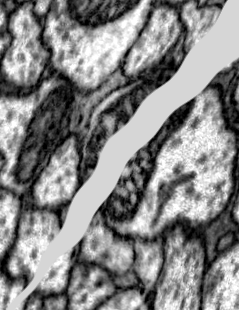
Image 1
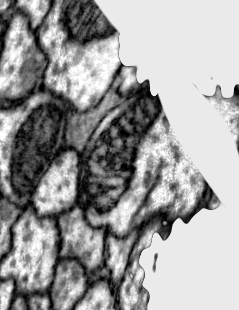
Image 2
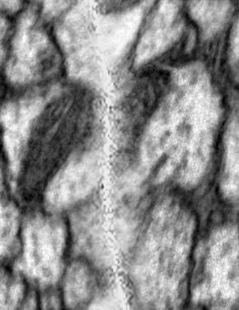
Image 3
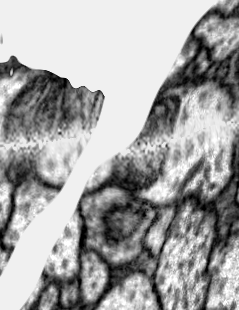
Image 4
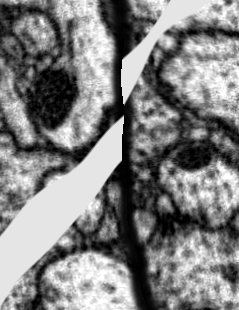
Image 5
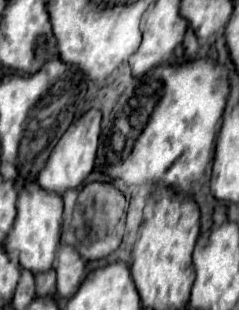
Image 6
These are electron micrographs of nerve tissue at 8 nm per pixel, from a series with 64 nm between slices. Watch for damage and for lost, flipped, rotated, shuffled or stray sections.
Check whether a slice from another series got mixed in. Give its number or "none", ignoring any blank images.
5

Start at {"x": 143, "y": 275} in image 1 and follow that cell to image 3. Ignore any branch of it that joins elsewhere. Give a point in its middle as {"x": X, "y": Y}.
{"x": 128, "y": 220}

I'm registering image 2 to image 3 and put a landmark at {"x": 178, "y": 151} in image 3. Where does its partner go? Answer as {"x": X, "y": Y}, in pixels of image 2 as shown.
{"x": 169, "y": 169}

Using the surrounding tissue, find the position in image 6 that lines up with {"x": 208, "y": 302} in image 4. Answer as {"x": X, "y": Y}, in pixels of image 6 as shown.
{"x": 193, "y": 300}

